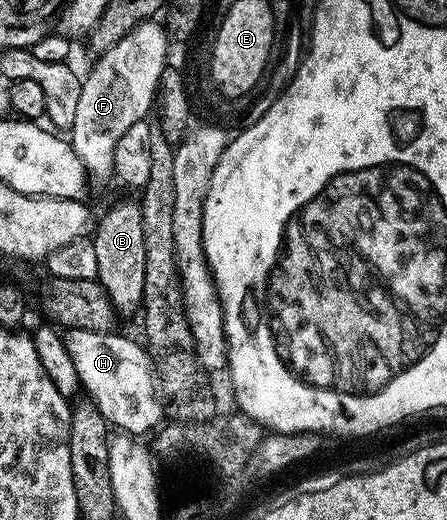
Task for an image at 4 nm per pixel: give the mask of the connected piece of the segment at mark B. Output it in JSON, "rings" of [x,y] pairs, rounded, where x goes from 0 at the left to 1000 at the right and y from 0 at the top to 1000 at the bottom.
{"rings":[[[266,385],[208,438],[208,467],[217,481],[217,537],[244,581],[268,610],[313,598],[324,558],[324,448],[315,437],[315,404],[295,385]]]}

